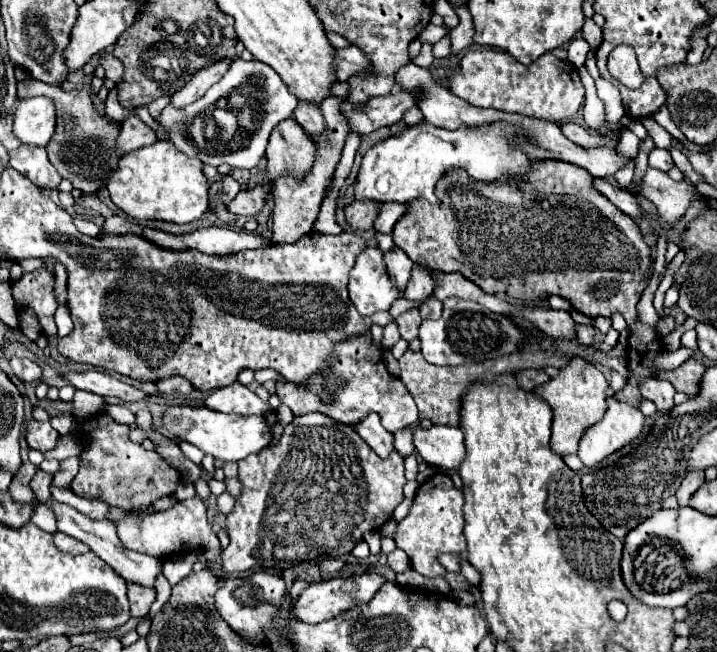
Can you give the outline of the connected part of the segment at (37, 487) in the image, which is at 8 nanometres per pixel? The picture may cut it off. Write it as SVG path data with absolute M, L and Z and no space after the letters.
M38 468L34 478L32 478L32 482L30 482L30 488L34 490L38 502L50 500L50 484L52 484L52 474L48 474L48 472Z

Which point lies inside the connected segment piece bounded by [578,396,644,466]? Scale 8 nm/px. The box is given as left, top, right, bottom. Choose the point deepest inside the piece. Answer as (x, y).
(621, 423)

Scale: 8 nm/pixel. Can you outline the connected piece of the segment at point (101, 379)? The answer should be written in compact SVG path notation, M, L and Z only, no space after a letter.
M66 372L64 378L78 390L88 390L100 396L116 396L124 402L138 402L146 396L142 390L132 388L104 372Z

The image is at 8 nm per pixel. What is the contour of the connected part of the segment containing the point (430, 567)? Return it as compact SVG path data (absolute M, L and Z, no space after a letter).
M434 474L426 482L420 484L414 504L410 508L410 514L398 524L398 530L394 534L396 546L404 550L410 558L410 564L416 572L422 576L444 576L446 570L436 562L436 556L440 552L460 554L466 550L466 538L464 538L464 496L462 492L452 484L448 474Z

